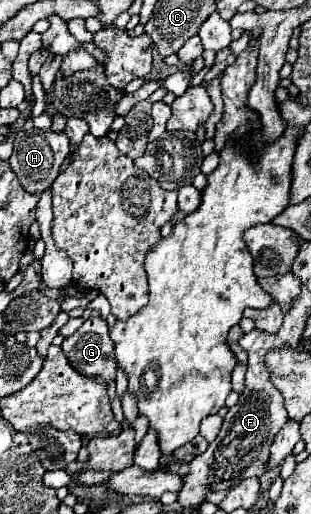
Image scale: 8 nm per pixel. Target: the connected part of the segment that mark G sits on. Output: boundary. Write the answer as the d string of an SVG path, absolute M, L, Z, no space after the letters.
M89 318L61 344L73 368L85 376L109 382L115 378L115 344L109 336L107 320Z

